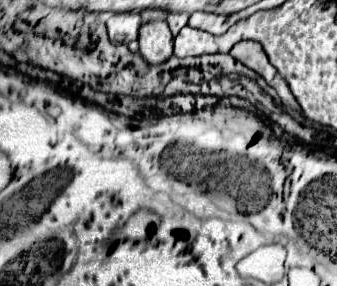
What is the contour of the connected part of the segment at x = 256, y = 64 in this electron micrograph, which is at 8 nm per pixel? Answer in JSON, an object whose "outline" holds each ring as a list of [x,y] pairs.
{"outline":[[[239,42],[233,46],[233,50],[229,52],[231,56],[235,56],[235,60],[241,60],[245,66],[249,66],[251,70],[255,70],[257,74],[261,74],[267,82],[271,82],[271,78],[275,76],[275,68],[271,66],[271,62],[267,60],[263,48],[259,44],[253,42]]]}

